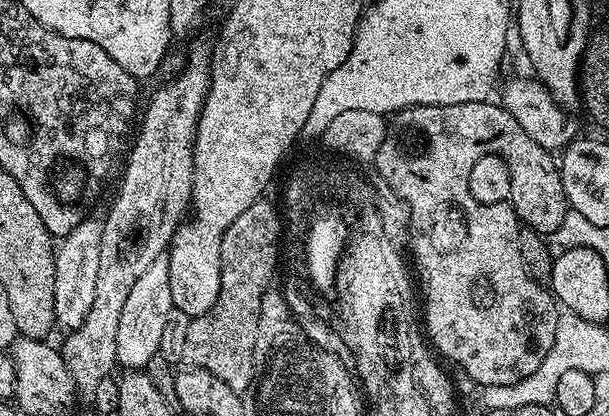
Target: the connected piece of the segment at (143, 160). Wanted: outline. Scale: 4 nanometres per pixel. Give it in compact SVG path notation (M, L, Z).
M192 58L173 82L166 83L153 96L145 112L143 109L144 124L128 154L124 183L117 188L108 215L102 218L102 256L98 256L94 304L90 304L84 323L71 331L62 345L64 364L77 391L91 392L98 388L98 380L109 377L112 369L117 369L118 320L126 305L126 296L130 296L134 280L167 251L177 226L189 213L194 174L192 140L196 137L200 108L208 94L209 77L209 59Z

